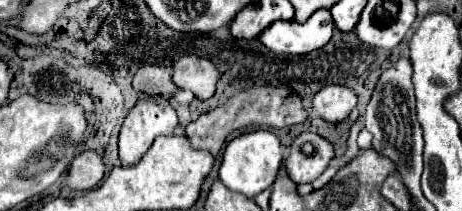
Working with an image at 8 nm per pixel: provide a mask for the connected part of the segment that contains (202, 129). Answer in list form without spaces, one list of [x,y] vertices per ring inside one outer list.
[[[253,86],[249,90],[243,90],[229,98],[223,106],[217,106],[215,110],[199,116],[195,122],[187,126],[187,138],[193,148],[209,150],[211,154],[217,154],[221,146],[225,144],[227,136],[235,130],[249,128],[249,126],[263,126],[263,128],[285,128],[293,124],[307,122],[309,114],[301,104],[301,98],[291,88],[283,86]]]

